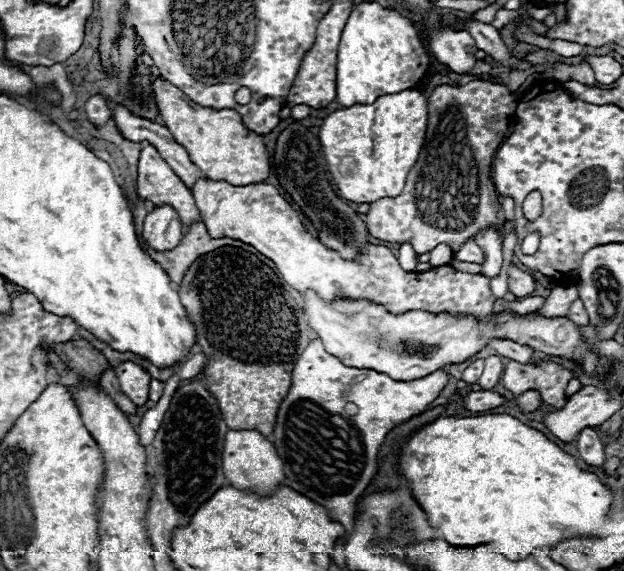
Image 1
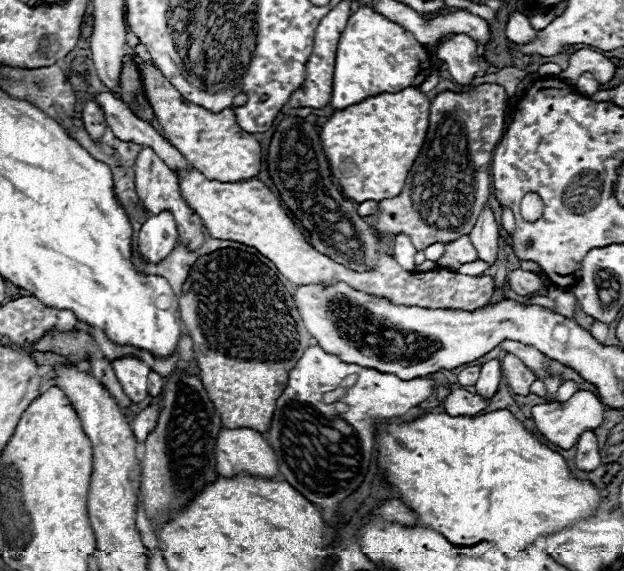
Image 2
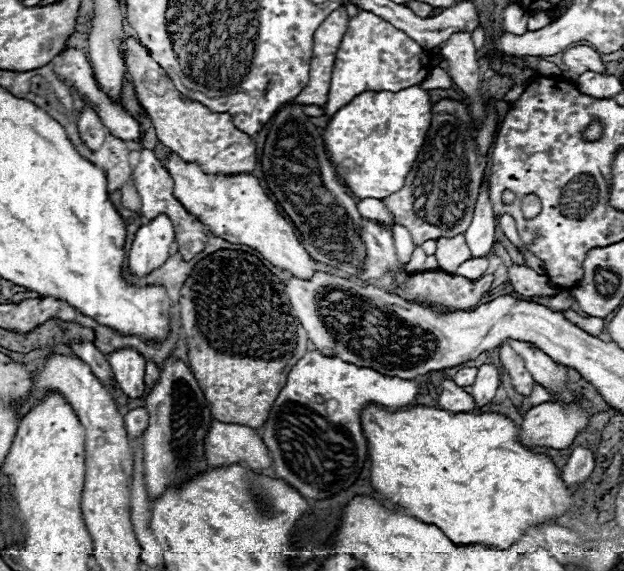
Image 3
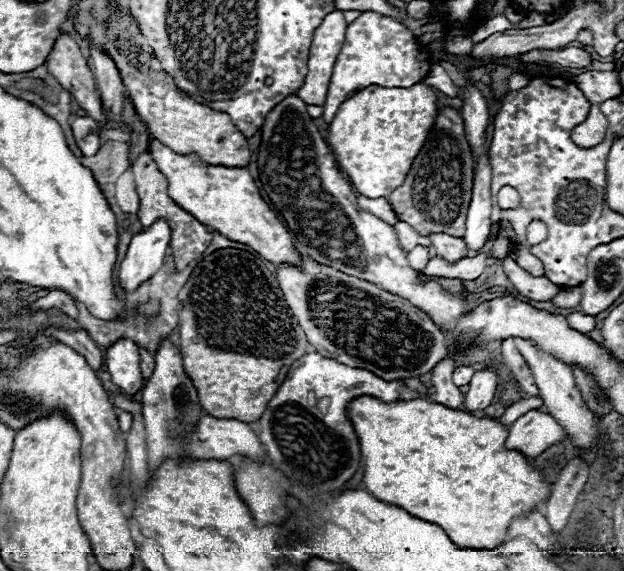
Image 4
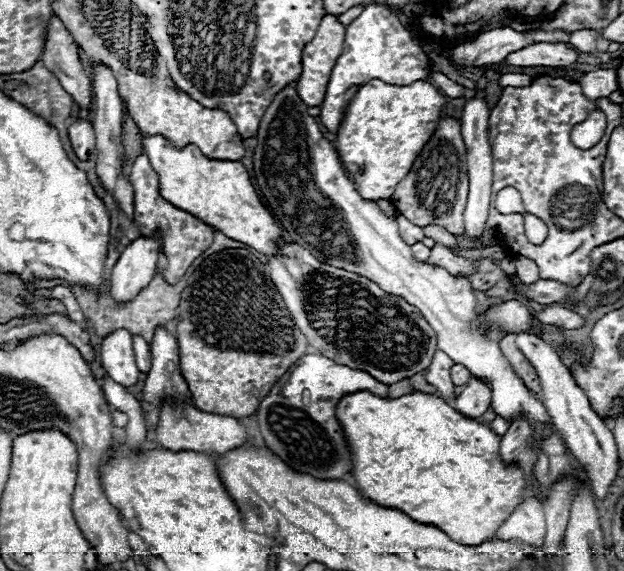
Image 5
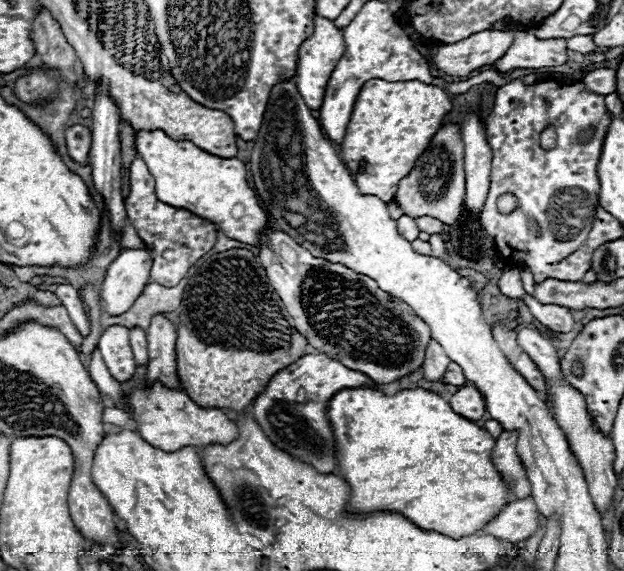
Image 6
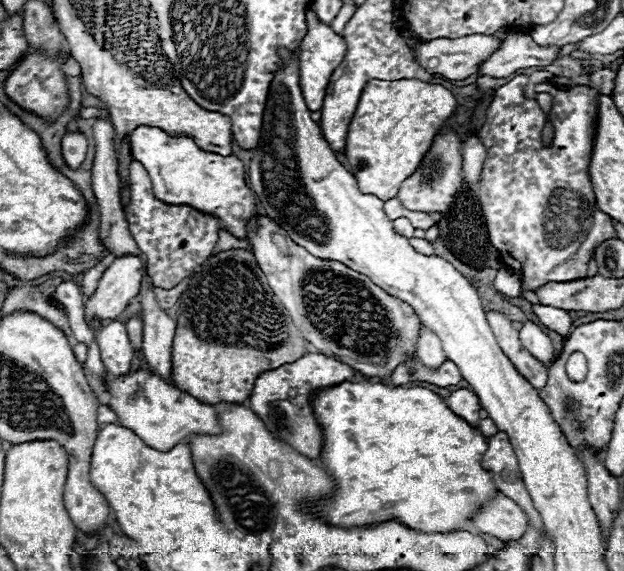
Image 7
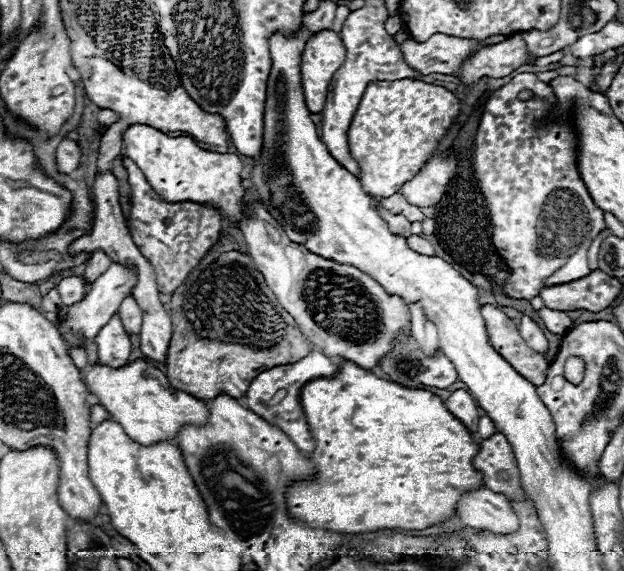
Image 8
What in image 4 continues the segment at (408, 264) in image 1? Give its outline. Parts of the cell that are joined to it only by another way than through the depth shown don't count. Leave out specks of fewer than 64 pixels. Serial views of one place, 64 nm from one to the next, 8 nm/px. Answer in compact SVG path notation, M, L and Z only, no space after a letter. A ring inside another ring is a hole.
M398 220L396 224L396 232L398 232L398 240L400 240L400 244L402 244L402 248L404 250L412 250L414 246L418 246L418 244L422 244L422 246L430 246L430 240L428 240L428 236L420 236L408 222L404 222L404 220Z

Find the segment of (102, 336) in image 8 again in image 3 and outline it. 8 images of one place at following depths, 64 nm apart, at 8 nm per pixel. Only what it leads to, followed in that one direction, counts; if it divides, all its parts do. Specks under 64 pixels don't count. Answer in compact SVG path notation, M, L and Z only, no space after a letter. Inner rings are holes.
M120 348L106 356L116 384L128 398L140 398L146 392L144 384L144 356L132 348Z

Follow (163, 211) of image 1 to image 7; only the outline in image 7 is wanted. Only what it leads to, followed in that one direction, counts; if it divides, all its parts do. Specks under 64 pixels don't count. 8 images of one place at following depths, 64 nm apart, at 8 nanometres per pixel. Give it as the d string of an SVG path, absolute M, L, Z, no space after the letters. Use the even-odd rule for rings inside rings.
M116 258L98 280L96 292L84 302L86 324L90 326L92 318L98 318L102 324L118 318L128 308L130 300L136 298L142 274L140 258Z

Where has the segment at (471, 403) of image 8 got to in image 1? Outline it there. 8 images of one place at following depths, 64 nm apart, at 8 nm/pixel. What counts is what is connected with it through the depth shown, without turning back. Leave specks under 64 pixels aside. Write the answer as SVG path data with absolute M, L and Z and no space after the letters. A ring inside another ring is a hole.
M488 356L484 360L484 372L478 378L478 386L480 390L492 390L502 378L502 358L500 356Z

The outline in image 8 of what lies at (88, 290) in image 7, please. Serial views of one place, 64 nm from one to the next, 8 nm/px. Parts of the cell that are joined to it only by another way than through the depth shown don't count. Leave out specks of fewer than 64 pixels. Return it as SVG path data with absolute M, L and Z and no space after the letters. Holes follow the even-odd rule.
M96 250L96 252L92 254L92 258L88 260L84 280L86 280L88 284L92 284L100 274L104 274L104 272L110 268L110 264L112 264L112 260L106 256L106 252L104 252L104 250Z

